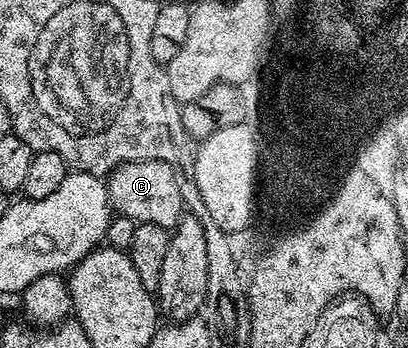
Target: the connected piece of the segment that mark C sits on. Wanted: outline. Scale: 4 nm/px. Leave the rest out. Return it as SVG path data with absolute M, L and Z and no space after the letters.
M144 160L143 162L126 162L110 171L105 179L106 191L110 197L110 205L123 218L130 218L133 222L155 222L164 229L173 231L183 217L182 194L178 191L179 171L173 170L167 162Z

